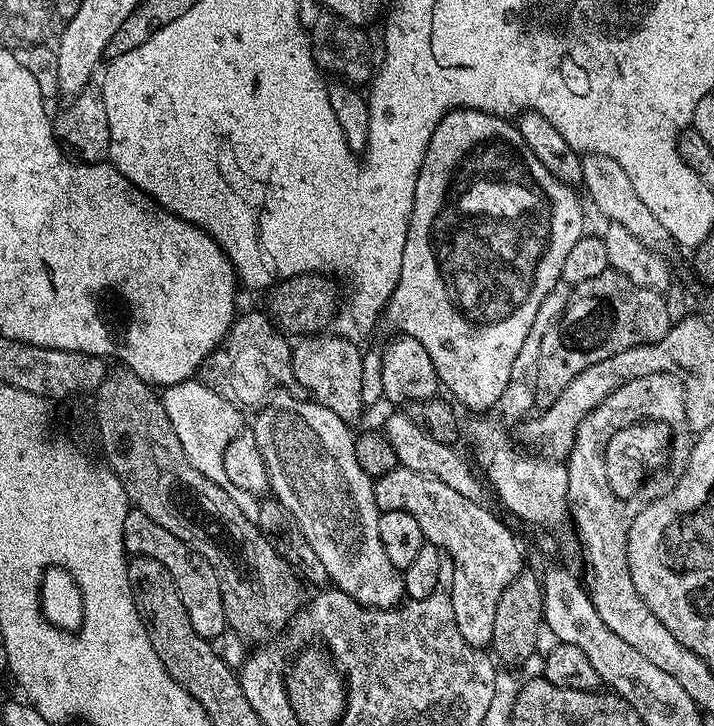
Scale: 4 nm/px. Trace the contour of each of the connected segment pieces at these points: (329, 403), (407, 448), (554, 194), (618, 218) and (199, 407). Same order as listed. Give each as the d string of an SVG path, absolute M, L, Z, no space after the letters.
M313 334L295 341L292 349L292 365L296 371L296 383L302 389L309 388L311 399L334 410L338 418L355 422L366 405L362 402L362 362L364 352L359 343L335 334Z
M392 410L392 413L384 420L382 431L384 437L390 442L390 446L394 446L394 454L399 467L409 468L418 474L426 474L430 478L438 478L438 482L446 482L446 486L450 486L450 490L458 490L458 494L462 494L462 498L470 498L470 502L475 504L485 503L485 481L483 479L480 481L472 473L467 462L455 452L457 449L453 445L443 445L442 442L432 438L423 423L415 424L404 413L404 410Z
M453 108L447 112L428 143L426 159L422 162L422 170L418 174L418 182L414 190L414 206L410 226L406 234L406 246L402 250L402 274L396 283L394 294L388 299L386 320L393 324L397 333L414 338L426 346L426 354L434 362L434 370L438 374L441 385L446 389L457 405L465 404L473 408L473 413L484 414L487 408L495 409L502 398L502 389L506 387L506 381L510 379L510 370L514 367L514 357L518 355L518 349L526 334L530 334L530 326L534 326L534 318L537 316L538 306L546 299L556 283L560 282L562 265L566 263L566 254L570 254L574 242L585 235L584 208L576 197L575 187L563 184L530 150L530 146L522 138L519 127L509 122L503 116L495 116L489 112L483 112L477 108Z
M588 154L581 159L580 169L582 170L582 188L588 191L589 198L596 203L596 208L605 216L605 221L630 230L630 234L634 234L634 238L638 238L638 242L642 242L647 248L664 250L664 247L670 244L666 226L662 226L662 222L658 222L658 218L650 214L646 202L638 198L634 190L634 182L630 182L630 174L626 174L626 170L618 166L618 162L605 156Z
M196 378L167 385L163 389L162 399L166 414L170 418L170 426L174 426L174 434L178 434L178 442L182 442L186 458L190 458L190 466L194 466L198 474L210 478L210 482L222 486L222 490L226 490L226 494L234 498L238 510L242 510L248 520L256 521L261 497L250 494L250 490L238 490L238 486L234 486L234 482L230 482L230 477L226 475L224 465L226 446L230 446L233 438L242 431L241 409L226 402L226 398L214 394L214 390L210 390Z

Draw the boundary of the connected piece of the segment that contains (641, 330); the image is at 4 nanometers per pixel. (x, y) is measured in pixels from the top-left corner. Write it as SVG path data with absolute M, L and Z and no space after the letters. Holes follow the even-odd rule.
M611 270L598 274L594 278L586 278L579 285L580 300L588 300L588 308L600 308L600 316L608 316L608 320L566 320L561 317L542 338L542 346L538 353L538 390L536 391L536 408L543 410L552 405L594 362L602 362L602 358L610 358L622 350L637 348L643 344L653 344L671 330L673 322L666 314L666 302L661 293L634 286L630 278ZM596 292L604 292L604 300L596 296Z

